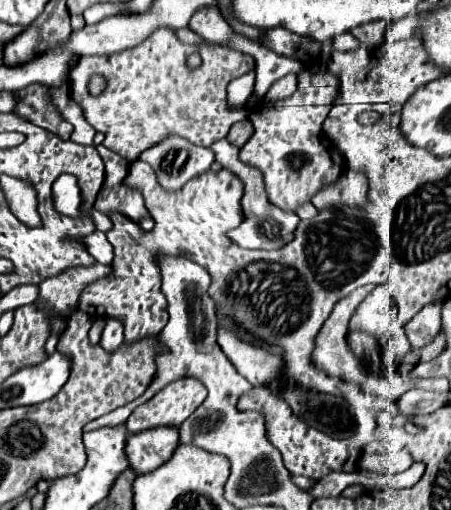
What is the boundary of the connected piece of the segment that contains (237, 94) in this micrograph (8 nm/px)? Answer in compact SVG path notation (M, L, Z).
M250 71L229 83L227 100L230 107L244 106L255 88L255 71Z

